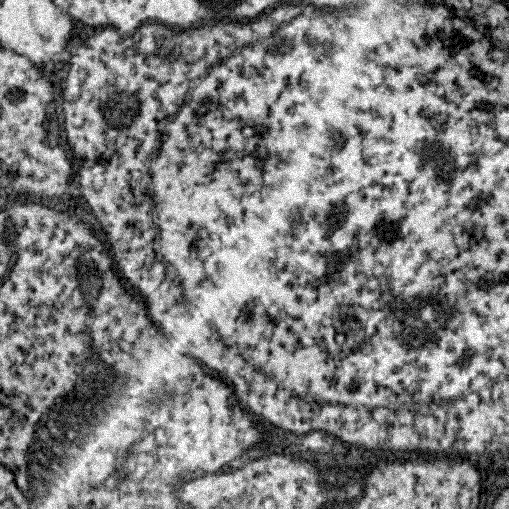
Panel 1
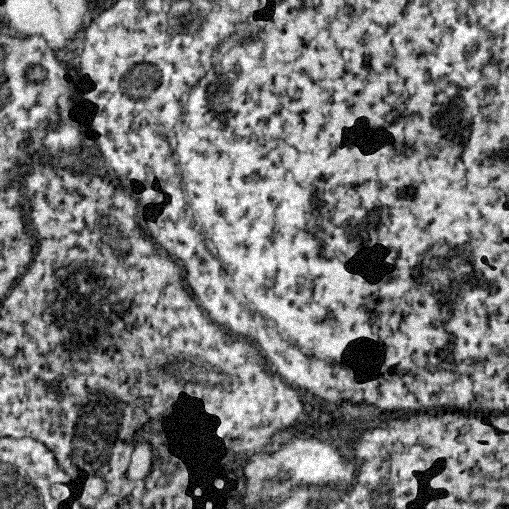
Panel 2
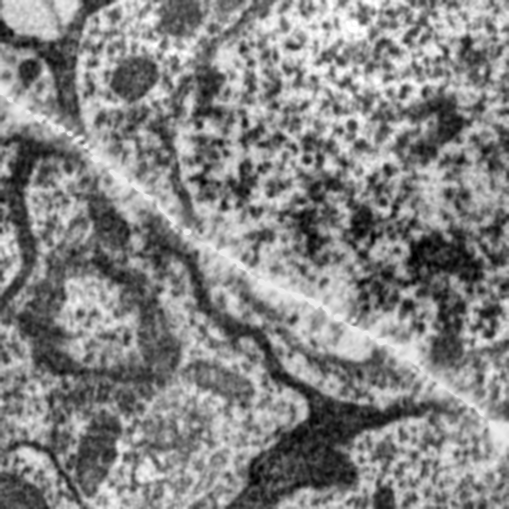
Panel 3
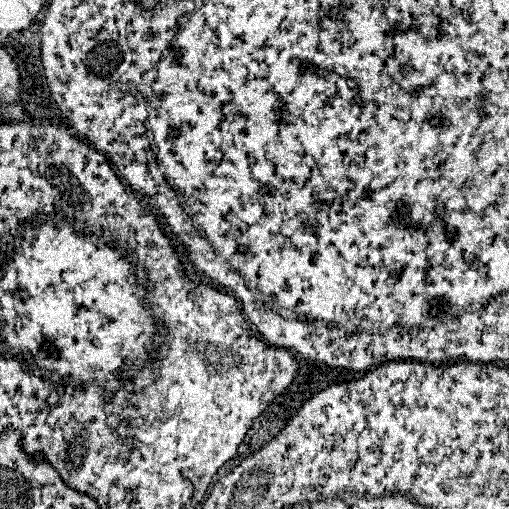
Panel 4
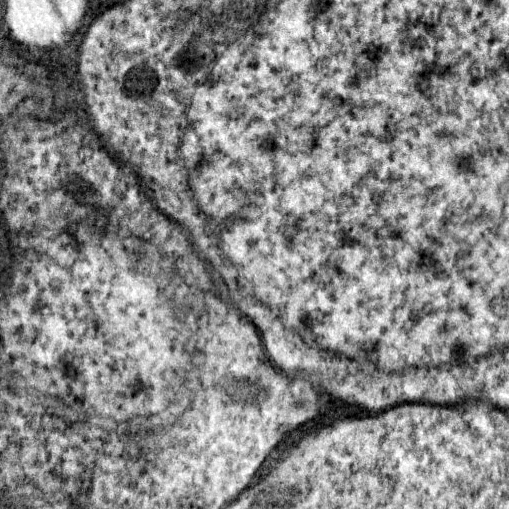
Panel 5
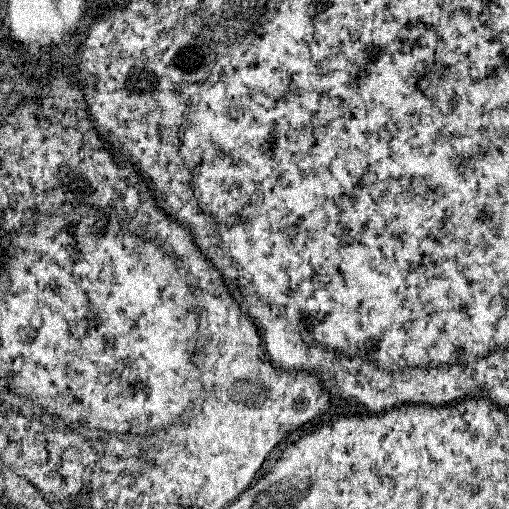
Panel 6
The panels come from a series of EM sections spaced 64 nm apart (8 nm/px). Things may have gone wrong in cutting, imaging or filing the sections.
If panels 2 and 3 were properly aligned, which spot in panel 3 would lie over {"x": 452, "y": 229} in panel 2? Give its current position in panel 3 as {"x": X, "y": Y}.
{"x": 447, "y": 226}

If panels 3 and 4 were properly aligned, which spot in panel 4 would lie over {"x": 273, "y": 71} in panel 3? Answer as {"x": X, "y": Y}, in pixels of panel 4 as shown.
{"x": 242, "y": 42}

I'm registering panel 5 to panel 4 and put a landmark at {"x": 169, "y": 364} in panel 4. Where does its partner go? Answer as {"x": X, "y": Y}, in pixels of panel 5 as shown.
{"x": 185, "y": 391}

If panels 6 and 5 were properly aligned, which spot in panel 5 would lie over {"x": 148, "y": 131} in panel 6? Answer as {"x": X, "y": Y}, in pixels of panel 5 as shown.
{"x": 148, "y": 131}

